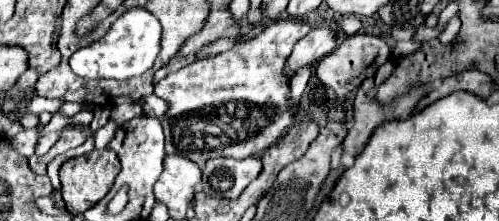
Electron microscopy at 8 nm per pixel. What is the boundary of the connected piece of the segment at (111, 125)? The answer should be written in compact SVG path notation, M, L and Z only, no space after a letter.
M109 118L109 122L107 122L103 128L99 128L99 130L95 132L95 148L105 148L105 146L113 140L115 130L117 130L119 126L121 126L121 124L119 124L117 120Z

